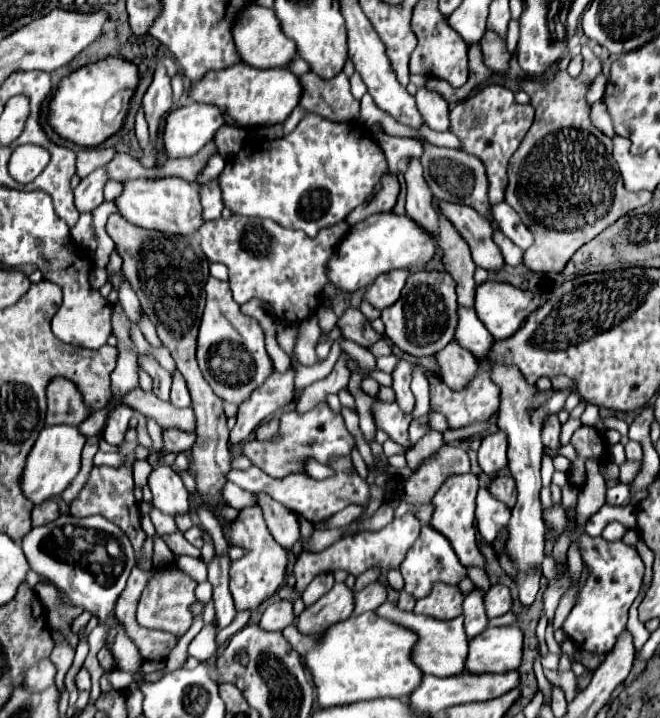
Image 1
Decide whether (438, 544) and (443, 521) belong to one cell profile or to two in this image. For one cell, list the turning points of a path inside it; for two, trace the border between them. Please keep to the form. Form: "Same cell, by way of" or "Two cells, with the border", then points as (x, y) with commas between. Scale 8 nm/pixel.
Two cells, with the border (430, 524), (436, 531), (439, 531), (448, 539), (449, 544), (453, 547), (453, 552), (456, 552), (458, 559), (466, 567)

